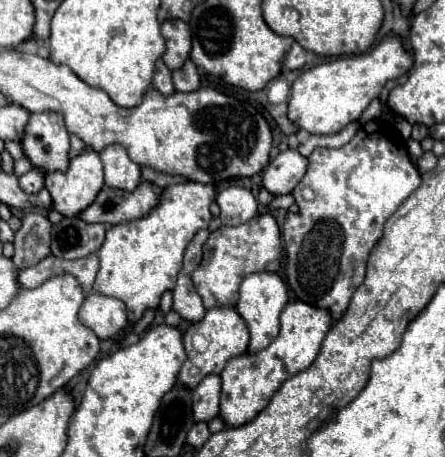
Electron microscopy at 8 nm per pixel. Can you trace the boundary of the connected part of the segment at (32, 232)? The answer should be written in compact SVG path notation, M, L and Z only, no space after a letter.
M38 212L26 214L14 236L14 264L24 270L50 254L50 220Z

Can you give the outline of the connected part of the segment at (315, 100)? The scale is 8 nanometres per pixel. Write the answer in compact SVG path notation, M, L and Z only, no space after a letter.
M390 32L380 44L370 48L366 54L344 56L332 62L322 62L314 68L304 70L292 84L288 118L310 134L336 134L350 122L358 120L368 104L380 96L382 86L388 80L396 80L412 68L414 54L406 50L402 38Z

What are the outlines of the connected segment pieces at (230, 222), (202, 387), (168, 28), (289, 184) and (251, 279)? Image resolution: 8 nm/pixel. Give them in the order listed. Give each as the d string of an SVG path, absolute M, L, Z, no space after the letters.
M228 186L216 194L220 220L226 226L238 226L256 216L258 204L248 188Z
M206 376L192 390L192 412L194 422L210 422L218 416L220 410L220 376Z
M166 20L162 22L162 36L166 40L162 60L170 70L176 70L190 56L190 28L182 20Z
M298 150L280 152L262 172L264 188L276 196L288 194L300 182L300 178L308 170L308 158L302 156Z
M256 272L256 274L248 274L242 284L240 284L240 298L238 298L238 312L242 314L242 318L248 324L250 330L250 346L248 352L260 352L264 350L272 338L276 338L276 334L280 332L280 312L288 302L288 286L286 282L276 274L276 272Z

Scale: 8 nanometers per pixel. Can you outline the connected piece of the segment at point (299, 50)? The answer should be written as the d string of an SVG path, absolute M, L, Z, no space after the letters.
M294 42L290 52L284 58L284 66L290 70L296 70L296 68L302 68L304 62L306 62L306 50L298 42Z

